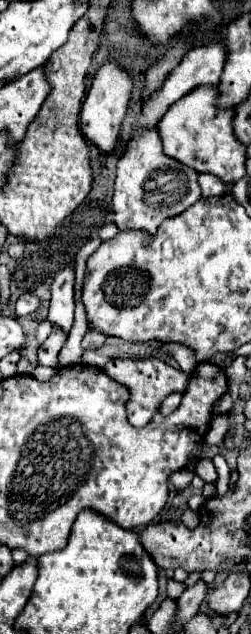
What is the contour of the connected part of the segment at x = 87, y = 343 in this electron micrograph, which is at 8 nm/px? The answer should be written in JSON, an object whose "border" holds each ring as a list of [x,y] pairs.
{"border":[[[88,331],[82,341],[83,350],[92,350],[102,346],[107,337],[106,335],[97,331]]]}

